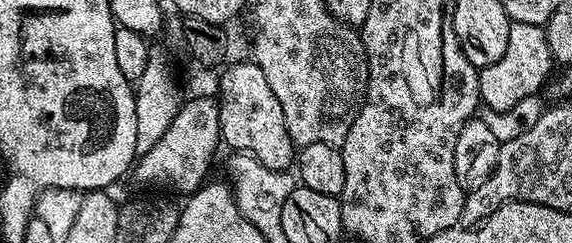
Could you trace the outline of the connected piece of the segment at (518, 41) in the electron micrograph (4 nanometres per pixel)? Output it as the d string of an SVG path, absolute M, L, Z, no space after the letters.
M513 22L509 27L507 48L503 56L499 56L495 64L480 67L481 102L490 110L511 108L511 104L519 104L519 100L537 94L540 86L549 78L549 69L554 69L554 66L551 50L547 48L544 26Z

